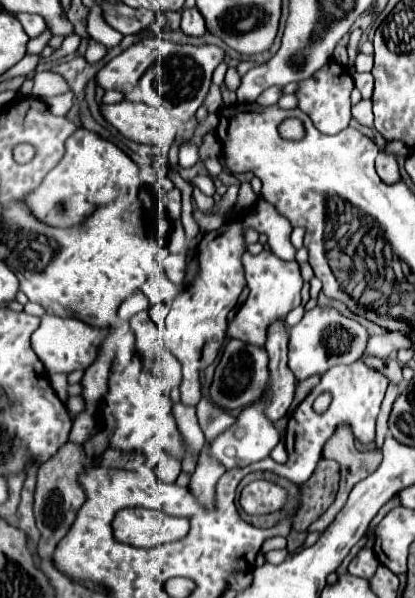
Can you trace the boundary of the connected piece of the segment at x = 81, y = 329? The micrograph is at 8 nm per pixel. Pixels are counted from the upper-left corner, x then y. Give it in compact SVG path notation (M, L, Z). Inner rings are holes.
M45 313L41 317L39 329L33 333L31 347L33 347L35 355L43 361L47 373L51 373L51 375L53 373L71 373L71 371L87 369L97 359L99 345L103 343L107 333L109 333L109 329L91 327L91 325L79 321L79 319L55 317L55 315L47 315Z

